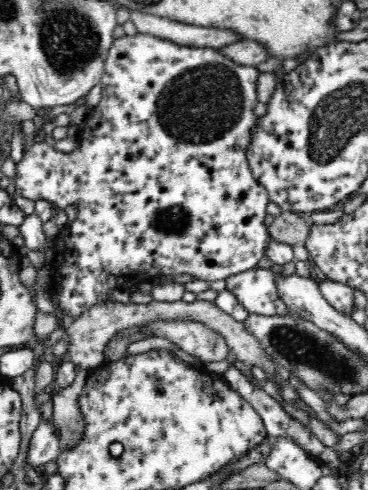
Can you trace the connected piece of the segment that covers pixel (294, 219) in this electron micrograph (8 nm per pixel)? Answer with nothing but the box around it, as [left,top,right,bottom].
[267,211,309,244]

